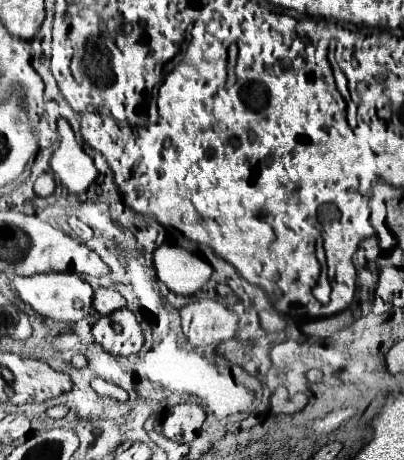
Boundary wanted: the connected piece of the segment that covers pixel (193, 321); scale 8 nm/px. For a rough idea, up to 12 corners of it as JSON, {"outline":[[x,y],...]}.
{"outline":[[199,298],[181,310],[193,346],[217,346],[237,332],[227,304]]}

